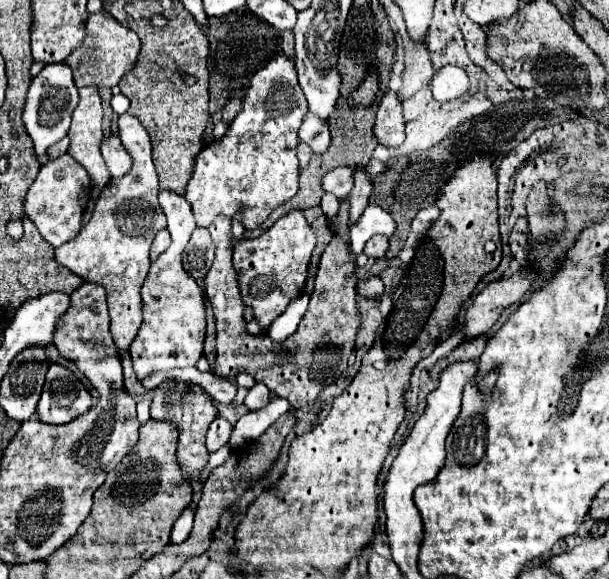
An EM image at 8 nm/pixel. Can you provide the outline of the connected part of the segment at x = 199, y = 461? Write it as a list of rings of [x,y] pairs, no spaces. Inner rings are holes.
[[[120,353],[120,359],[122,359],[122,367],[124,367],[124,387],[130,395],[134,397],[142,397],[146,393],[150,393],[152,397],[152,405],[150,405],[150,415],[152,419],[158,419],[158,421],[170,421],[176,425],[180,437],[178,437],[178,449],[176,449],[176,457],[178,457],[178,463],[180,463],[180,469],[182,469],[182,475],[184,479],[192,479],[194,475],[198,475],[204,465],[208,463],[208,449],[206,449],[206,431],[210,427],[210,423],[218,417],[218,407],[216,403],[212,401],[212,397],[200,387],[200,385],[190,385],[186,381],[178,381],[178,379],[168,379],[164,381],[160,387],[156,389],[150,389],[146,391],[142,387],[142,383],[136,381],[134,377],[134,371],[130,369],[130,357],[128,353]]]

